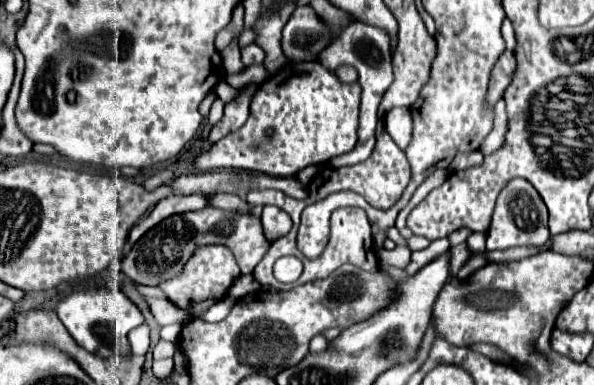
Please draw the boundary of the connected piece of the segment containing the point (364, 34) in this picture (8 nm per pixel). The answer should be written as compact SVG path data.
M355 21L353 25L349 25L341 33L339 45L331 45L331 49L327 49L327 53L321 53L319 61L323 61L323 65L327 65L333 71L339 65L347 63L347 65L353 65L359 73L357 81L361 83L361 89L363 89L363 93L361 93L361 113L359 113L359 141L357 141L353 151L331 159L330 163L335 169L343 167L343 165L361 163L375 149L375 129L377 129L379 121L377 111L379 111L379 103L381 103L381 93L385 93L395 79L393 77L393 65L391 65L391 33L383 27L369 25L369 23L363 23L363 21Z

